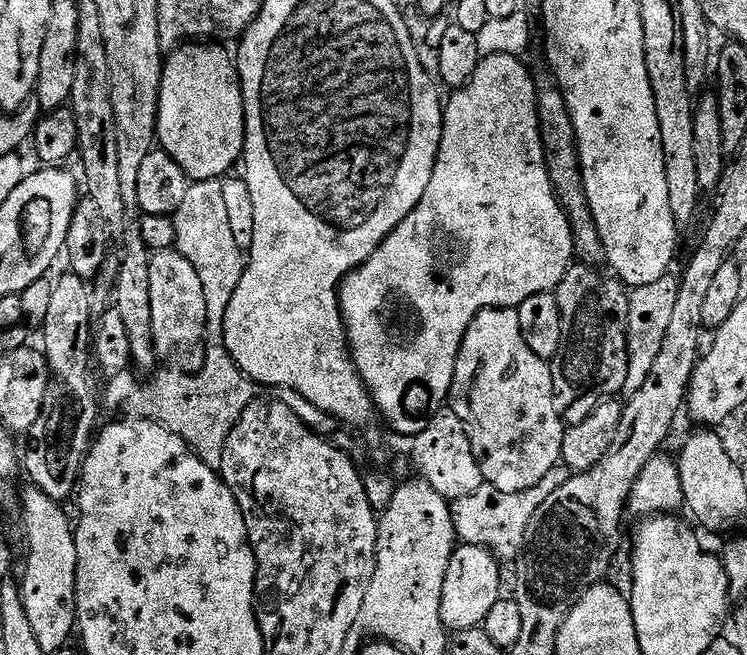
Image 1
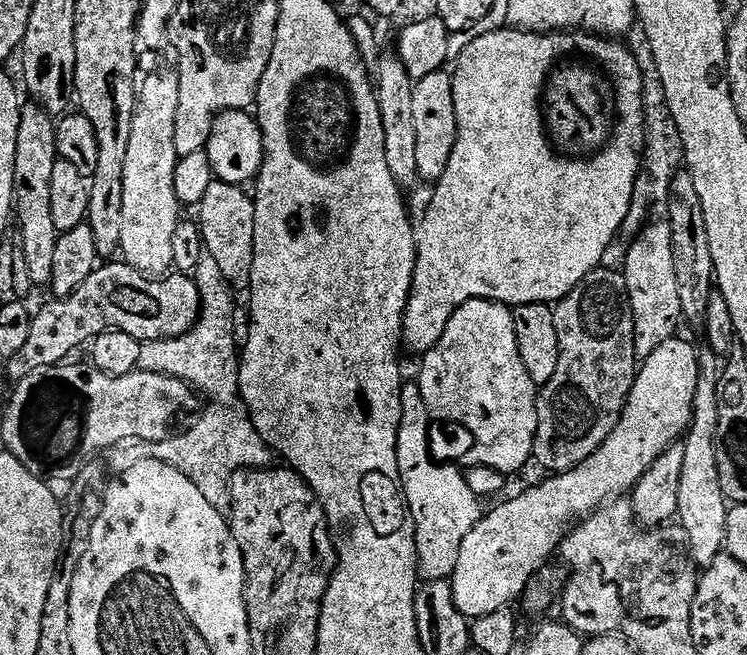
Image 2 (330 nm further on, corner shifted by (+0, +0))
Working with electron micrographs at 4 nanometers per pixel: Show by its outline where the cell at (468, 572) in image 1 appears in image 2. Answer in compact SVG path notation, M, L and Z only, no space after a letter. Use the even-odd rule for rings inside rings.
M672 340L662 342L662 346L658 346L658 350L654 350L654 354L647 356L639 365L636 381L628 395L628 404L619 422L593 456L569 472L549 475L545 484L526 489L521 496L498 505L493 512L485 511L470 534L466 534L466 542L462 542L462 550L458 554L458 566L450 577L454 602L462 615L475 618L494 614L494 610L509 607L513 603L511 600L519 601L530 578L557 555L570 525L605 507L614 494L631 493L639 479L646 474L647 468L687 433L692 423L702 361L694 345L676 343Z

